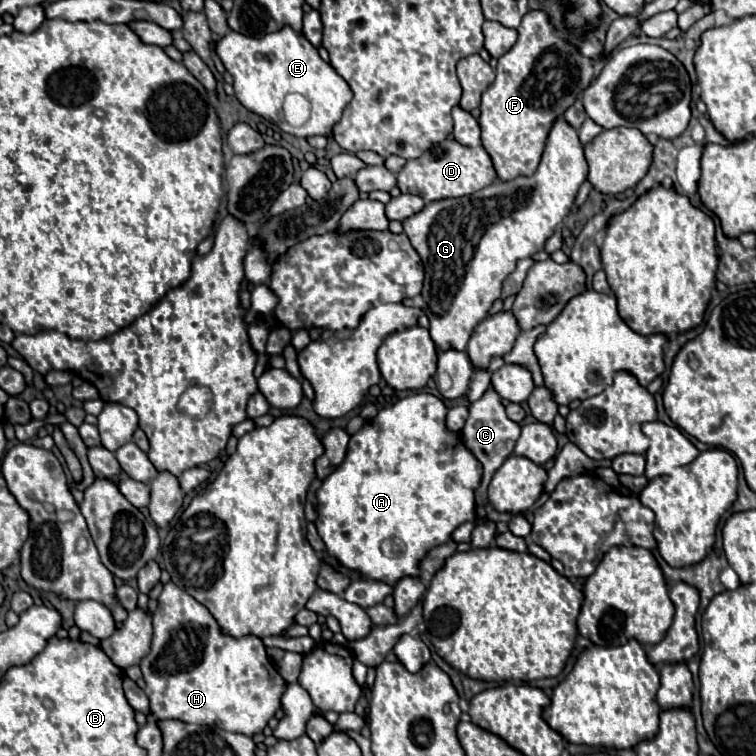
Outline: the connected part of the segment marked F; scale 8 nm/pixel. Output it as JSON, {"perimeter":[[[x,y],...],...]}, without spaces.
{"perimeter":[[[529,11],[523,17],[521,25],[517,27],[517,33],[519,33],[517,43],[503,57],[499,57],[497,77],[489,85],[489,89],[483,93],[481,107],[479,107],[481,109],[481,115],[479,115],[481,143],[483,143],[483,149],[489,153],[489,157],[493,159],[495,173],[501,181],[529,177],[535,173],[553,121],[559,115],[563,115],[567,107],[575,103],[575,99],[591,85],[595,77],[593,59],[583,57],[577,45],[571,45],[565,37],[555,35],[543,11]]]}

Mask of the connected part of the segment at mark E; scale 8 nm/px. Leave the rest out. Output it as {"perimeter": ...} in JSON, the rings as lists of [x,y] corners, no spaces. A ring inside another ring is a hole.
{"perimeter":[[[283,27],[259,39],[229,31],[229,35],[217,43],[217,57],[233,77],[235,97],[249,111],[273,121],[279,129],[295,137],[329,137],[331,127],[341,119],[345,105],[353,97],[345,79],[339,77],[337,71],[319,57],[319,51],[305,39],[303,33],[297,33],[291,27]],[[287,93],[301,93],[311,103],[311,119],[301,127],[289,125],[281,115],[283,99]]]}

